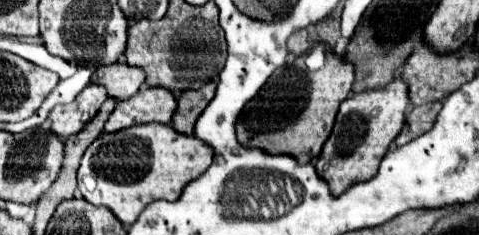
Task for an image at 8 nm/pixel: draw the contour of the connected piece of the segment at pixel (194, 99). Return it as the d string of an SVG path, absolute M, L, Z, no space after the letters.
M209 81L205 83L201 89L193 91L183 91L177 99L177 111L173 115L173 121L171 125L179 131L179 133L189 133L193 135L193 129L195 129L195 121L199 119L199 115L203 113L203 109L207 107L207 103L213 99L213 93L215 93L215 87L217 83L215 81Z

